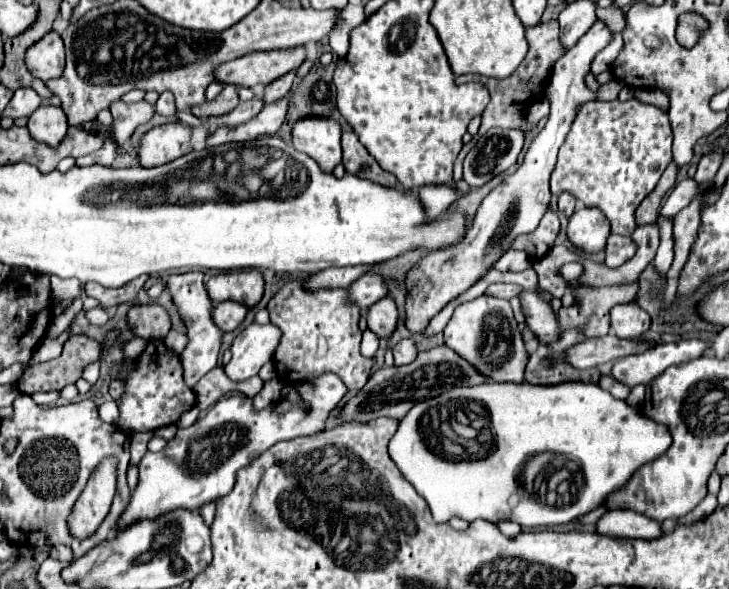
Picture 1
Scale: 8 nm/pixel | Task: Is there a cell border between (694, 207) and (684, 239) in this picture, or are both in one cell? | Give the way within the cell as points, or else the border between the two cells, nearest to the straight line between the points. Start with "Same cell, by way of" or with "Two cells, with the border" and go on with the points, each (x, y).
Same cell, by way of (693, 224)

